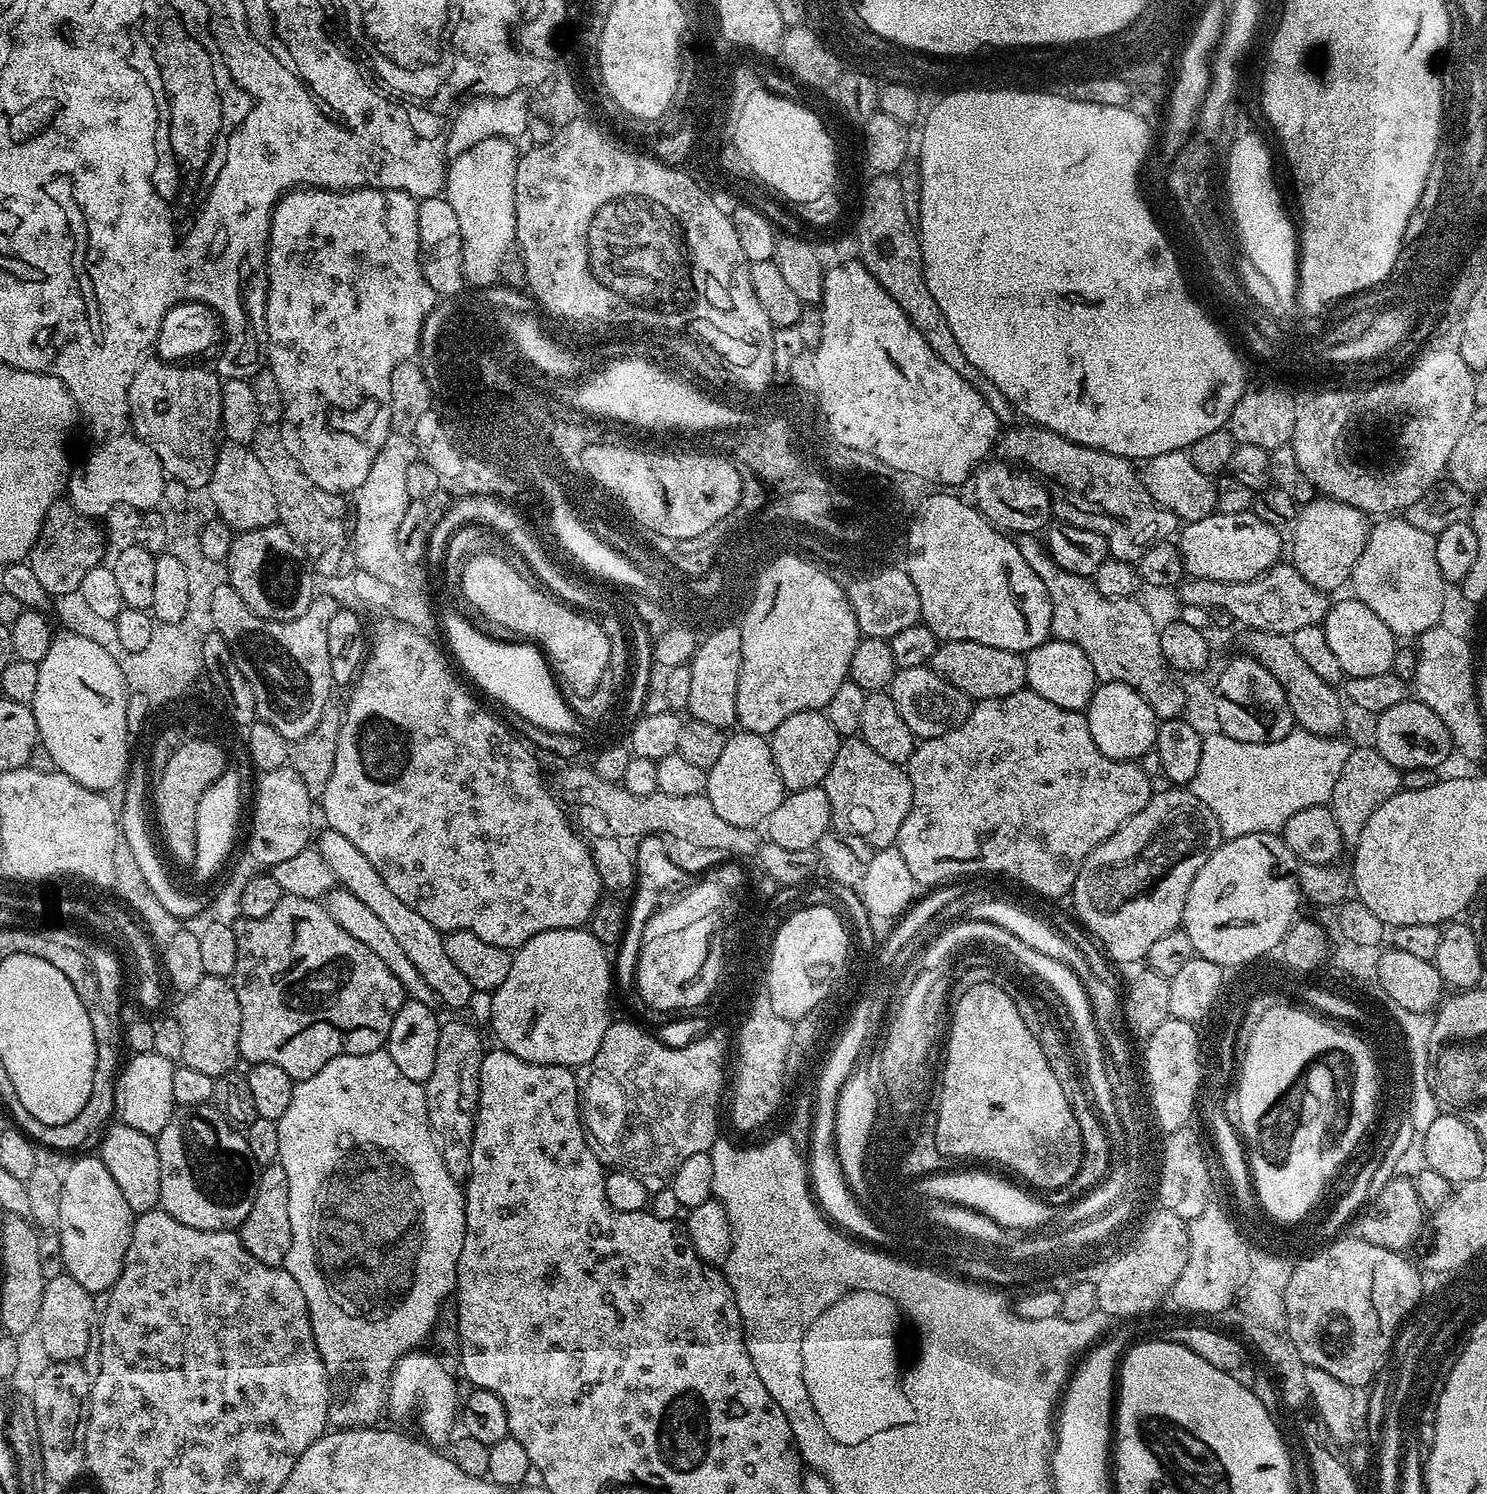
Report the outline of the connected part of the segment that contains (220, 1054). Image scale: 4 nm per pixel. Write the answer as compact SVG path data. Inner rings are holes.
M205 976L194 990L183 993L174 1009L182 1029L182 1064L201 1074L218 1077L233 1071L240 1060L240 1023L242 1010L231 983L223 976Z

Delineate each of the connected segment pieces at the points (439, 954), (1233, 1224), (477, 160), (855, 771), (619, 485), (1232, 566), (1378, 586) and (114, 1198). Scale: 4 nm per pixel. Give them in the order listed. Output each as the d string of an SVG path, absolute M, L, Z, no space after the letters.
M325 827L323 831L318 850L322 858L326 860L326 866L330 866L330 870L335 874L337 885L354 893L366 906L370 906L370 909L378 914L379 920L383 921L387 929L394 934L395 941L402 946L415 969L422 974L425 982L430 984L441 1003L444 1002L448 1008L467 1009L471 1005L474 989L470 986L469 980L459 972L458 966L450 962L441 932L434 926L430 926L430 922L426 922L426 918L422 918L418 910L410 910L410 906L406 906L402 898L397 898L390 891L390 886L382 882L382 874L378 874L378 870L374 870L374 866L366 862L362 850L358 850L358 846L350 842L350 838L342 838L342 834L338 834L330 827Z
M1216 1202L1209 1203L1198 1218L1187 1221L1188 1225L1188 1257L1178 1282L1170 1293L1171 1303L1176 1303L1184 1312L1224 1312L1237 1303L1236 1284L1244 1280L1244 1272L1248 1272L1248 1256L1244 1256L1244 1244L1240 1244L1240 1236L1236 1236L1237 1221L1232 1221Z
M488 136L458 154L446 168L446 197L458 216L463 276L473 289L500 280L502 258L516 244L516 161L518 151L507 136Z
M859 738L841 739L834 766L826 774L822 785L830 798L832 828L837 832L858 834L873 850L895 845L898 830L906 822L912 805L912 787L907 771L894 762L886 762Z
M590 448L588 452L584 453L584 462L588 467L588 471L595 478L600 480L601 484L605 484L608 488L612 489L616 495L624 497L624 501L628 504L629 508L632 508L632 512L636 513L636 519L638 522L642 522L643 525L650 527L655 533L664 534L668 538L674 539L692 539L698 538L699 535L706 535L708 532L713 531L718 525L731 514L732 511L736 512L740 504L740 482L739 474L736 469L735 463L727 455L724 456L707 456L704 452L698 452L698 450L691 450L687 457L664 457L645 455L641 452L632 452L628 449L622 448Z
M1251 510L1242 514L1215 511L1201 520L1189 520L1179 529L1178 547L1189 577L1214 578L1222 582L1246 582L1260 576L1281 559L1281 529L1262 522Z
M1388 518L1380 525L1373 527L1368 533L1368 541L1357 565L1354 566L1350 579L1355 599L1362 601L1397 638L1412 636L1418 638L1426 630L1437 627L1442 618L1442 602L1446 582L1442 578L1442 570L1438 570L1438 554L1436 553L1435 535L1426 530L1418 530L1418 526L1410 526L1407 518Z
M95 1155L76 1160L68 1169L63 1169L62 1198L58 1205L60 1216L60 1256L64 1259L63 1271L74 1278L88 1292L108 1292L124 1265L124 1255L130 1246L134 1214L118 1190L118 1182L110 1178L110 1170Z

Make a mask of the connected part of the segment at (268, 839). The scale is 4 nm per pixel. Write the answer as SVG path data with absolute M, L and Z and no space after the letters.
M290 766L279 768L278 770L270 770L269 772L259 773L258 779L254 784L254 795L256 794L256 801L252 804L252 829L248 832L248 852L260 864L268 864L268 866L275 866L278 862L286 862L286 858L294 858L294 854L302 854L304 848L309 847L312 836L312 804L314 808L313 793L306 790L306 782L302 782L302 778L298 778L298 774Z

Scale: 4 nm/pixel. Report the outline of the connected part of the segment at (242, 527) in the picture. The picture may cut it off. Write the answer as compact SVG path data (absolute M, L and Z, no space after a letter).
M224 442L216 449L216 461L212 464L210 489L215 515L224 520L237 533L249 532L255 528L271 528L277 523L274 490L262 462L251 447Z

